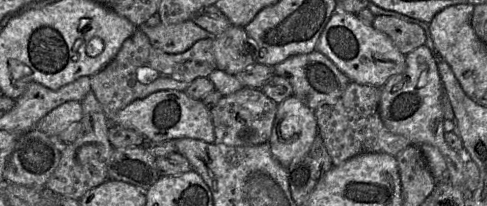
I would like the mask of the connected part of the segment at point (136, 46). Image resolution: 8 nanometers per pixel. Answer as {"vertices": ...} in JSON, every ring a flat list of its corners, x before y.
{"vertices":[[139,29,126,39,115,58,91,77,91,91,111,121,127,105,137,99,162,90,185,91,199,77,208,77,217,69,213,53,214,37,198,40,180,54,168,54,154,48,148,37]]}

